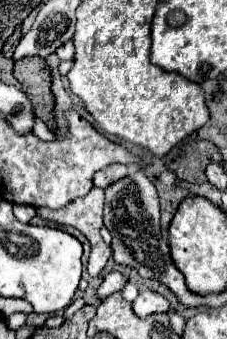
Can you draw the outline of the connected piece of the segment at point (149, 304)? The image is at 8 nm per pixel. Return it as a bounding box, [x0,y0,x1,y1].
[132,291,170,317]

